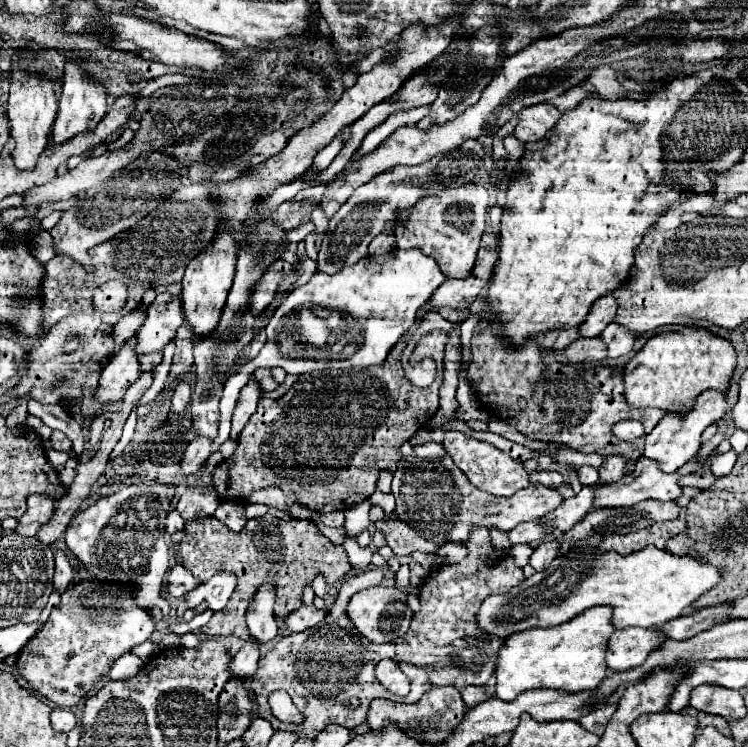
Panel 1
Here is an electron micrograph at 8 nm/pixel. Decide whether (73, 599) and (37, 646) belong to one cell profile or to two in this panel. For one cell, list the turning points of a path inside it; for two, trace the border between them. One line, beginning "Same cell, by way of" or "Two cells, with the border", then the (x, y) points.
Same cell, by way of (61, 642)

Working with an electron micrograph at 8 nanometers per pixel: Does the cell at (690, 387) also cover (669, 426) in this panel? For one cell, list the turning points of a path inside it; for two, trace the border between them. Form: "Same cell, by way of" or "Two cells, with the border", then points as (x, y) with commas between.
Two cells, with the border (667, 412), (685, 413), (691, 411), (693, 409), (693, 406), (695, 405), (696, 399), (704, 391), (707, 390), (716, 390), (719, 392), (726, 393)

